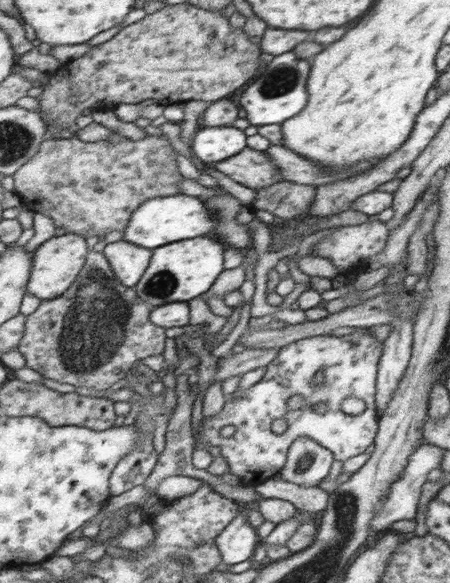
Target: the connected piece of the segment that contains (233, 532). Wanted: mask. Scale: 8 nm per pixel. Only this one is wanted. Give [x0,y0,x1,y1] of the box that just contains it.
[216,508,256,565]

